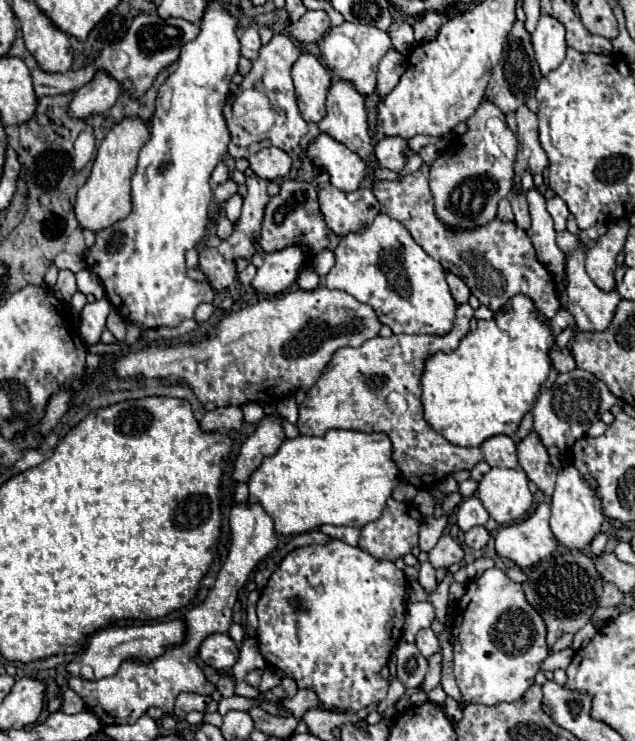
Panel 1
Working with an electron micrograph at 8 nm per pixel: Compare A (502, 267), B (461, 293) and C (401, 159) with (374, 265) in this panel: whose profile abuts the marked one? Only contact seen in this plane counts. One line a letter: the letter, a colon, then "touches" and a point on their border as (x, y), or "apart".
A: touches (415, 240)
B: touches (449, 289)
C: apart

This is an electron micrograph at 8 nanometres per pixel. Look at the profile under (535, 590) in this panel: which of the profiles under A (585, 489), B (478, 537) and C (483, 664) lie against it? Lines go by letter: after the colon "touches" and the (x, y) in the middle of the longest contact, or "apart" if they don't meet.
A: touches (572, 549)
B: apart
C: touches (537, 612)

